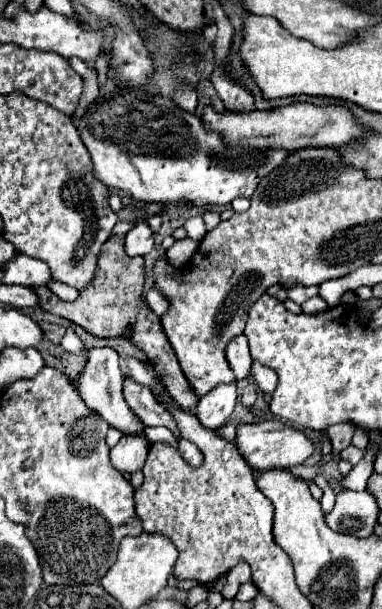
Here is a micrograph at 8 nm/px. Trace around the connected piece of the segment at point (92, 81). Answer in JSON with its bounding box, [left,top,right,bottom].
[69,58,99,116]

